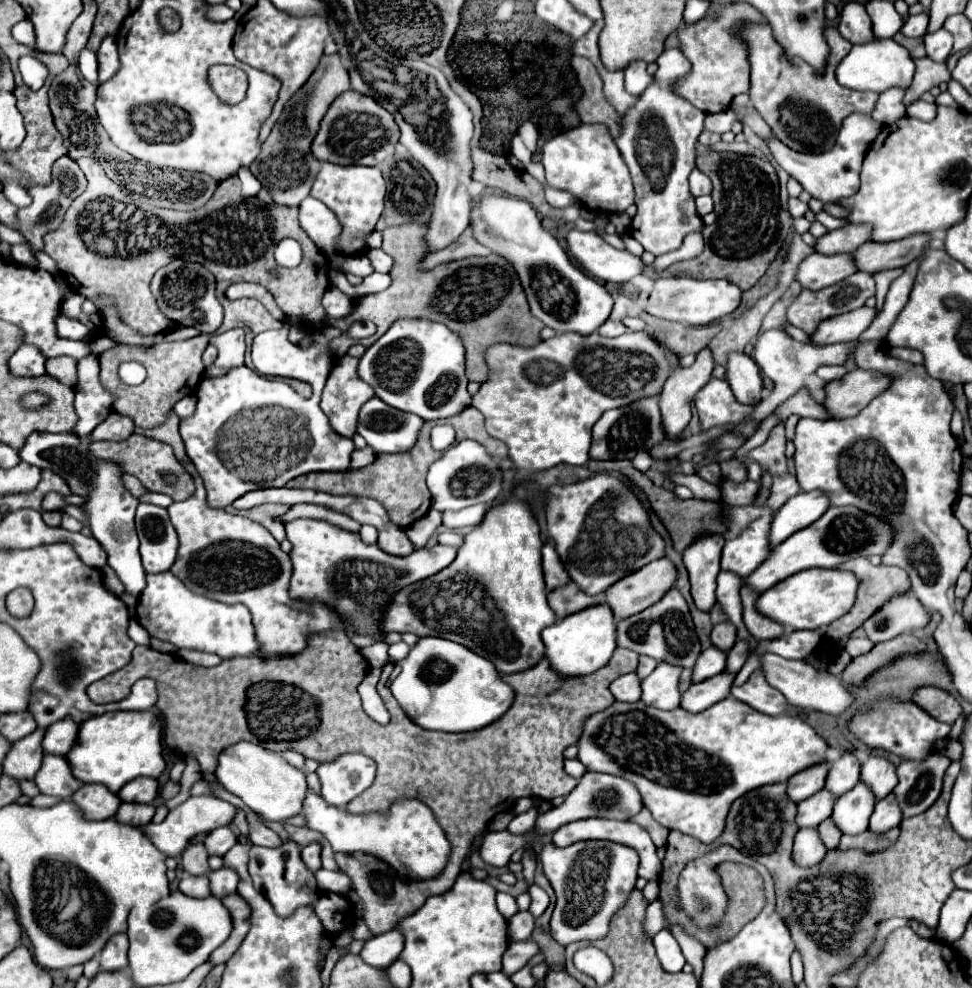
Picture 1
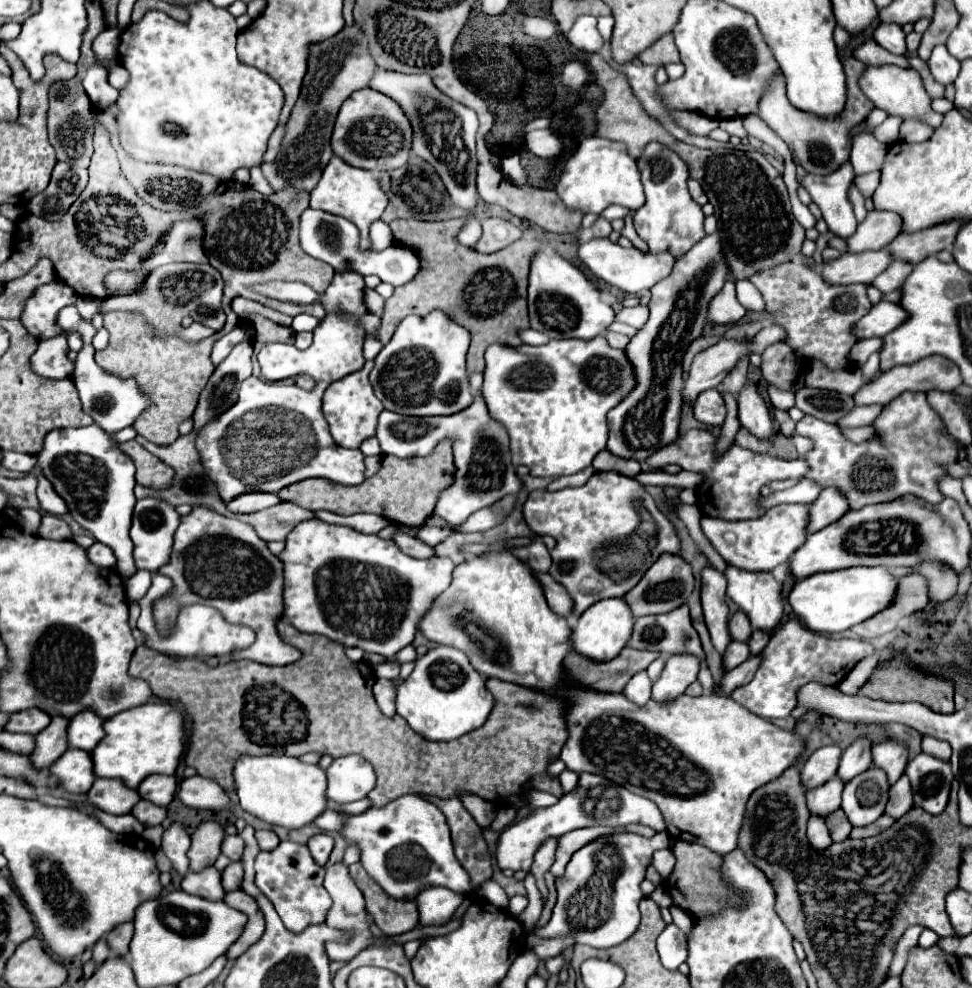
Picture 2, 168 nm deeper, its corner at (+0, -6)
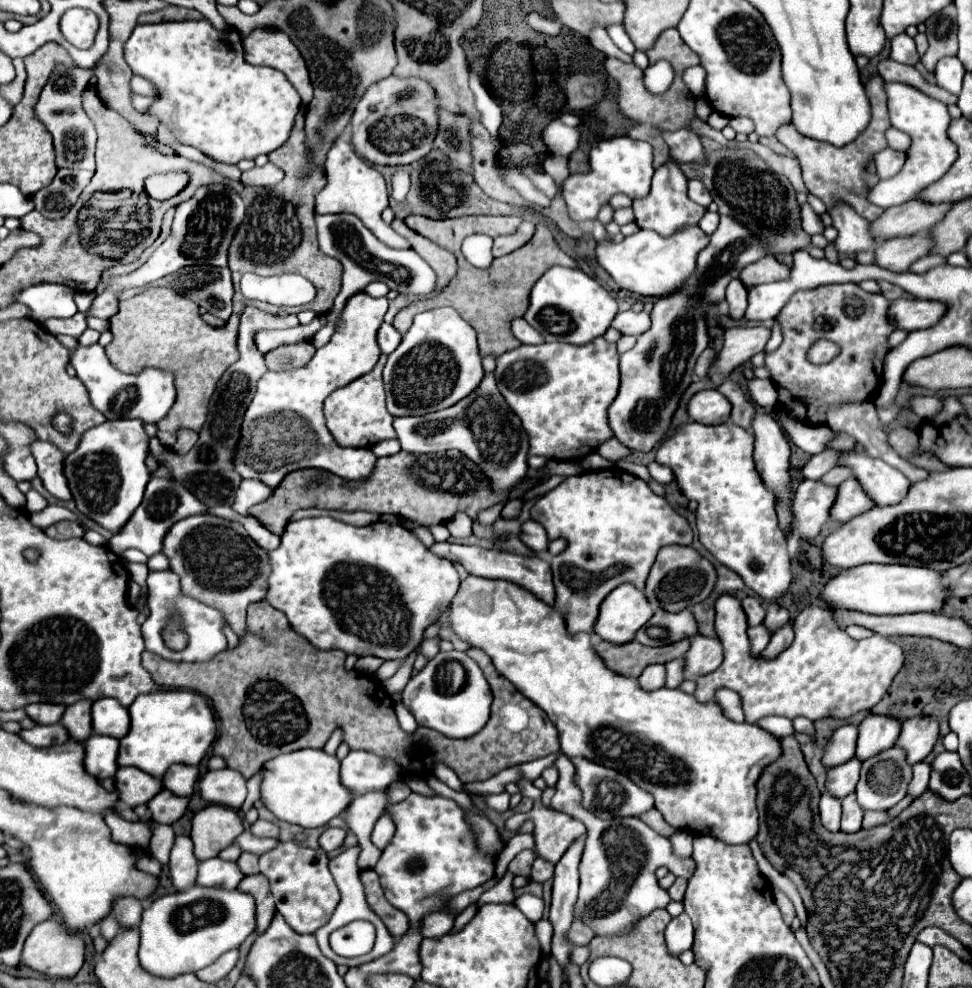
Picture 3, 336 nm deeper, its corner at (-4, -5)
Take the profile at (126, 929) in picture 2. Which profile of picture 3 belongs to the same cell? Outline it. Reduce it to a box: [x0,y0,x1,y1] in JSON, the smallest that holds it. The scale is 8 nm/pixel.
[112,898,142,928]

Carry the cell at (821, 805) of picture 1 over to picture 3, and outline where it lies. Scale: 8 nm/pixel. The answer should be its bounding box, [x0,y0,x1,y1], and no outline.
[824,758,860,800]

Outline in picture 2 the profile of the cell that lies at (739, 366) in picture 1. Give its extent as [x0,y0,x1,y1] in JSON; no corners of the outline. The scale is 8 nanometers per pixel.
[738,385,774,441]

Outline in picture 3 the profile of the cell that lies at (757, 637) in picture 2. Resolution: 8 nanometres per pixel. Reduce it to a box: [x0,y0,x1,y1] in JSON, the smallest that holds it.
[764,604,790,634]

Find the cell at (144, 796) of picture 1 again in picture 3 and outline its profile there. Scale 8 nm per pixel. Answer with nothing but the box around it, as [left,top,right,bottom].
[162,764,198,796]

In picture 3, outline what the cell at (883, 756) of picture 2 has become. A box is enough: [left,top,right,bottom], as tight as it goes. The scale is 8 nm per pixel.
[896,716,938,764]

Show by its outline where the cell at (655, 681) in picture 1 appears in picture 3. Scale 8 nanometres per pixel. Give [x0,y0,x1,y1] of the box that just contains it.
[684,636,722,680]

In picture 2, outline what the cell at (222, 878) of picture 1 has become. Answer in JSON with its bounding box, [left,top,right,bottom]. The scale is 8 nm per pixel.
[222,861,244,891]

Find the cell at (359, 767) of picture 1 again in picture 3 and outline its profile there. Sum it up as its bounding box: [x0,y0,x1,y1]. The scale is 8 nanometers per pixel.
[340,750,400,794]

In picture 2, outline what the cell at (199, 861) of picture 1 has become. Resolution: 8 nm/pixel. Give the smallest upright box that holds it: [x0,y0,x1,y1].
[188,821,224,871]

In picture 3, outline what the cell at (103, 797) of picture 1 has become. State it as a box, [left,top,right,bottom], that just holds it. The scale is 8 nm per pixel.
[114,766,162,808]

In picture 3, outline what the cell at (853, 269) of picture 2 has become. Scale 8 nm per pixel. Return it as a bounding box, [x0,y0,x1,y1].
[874,232,928,272]

